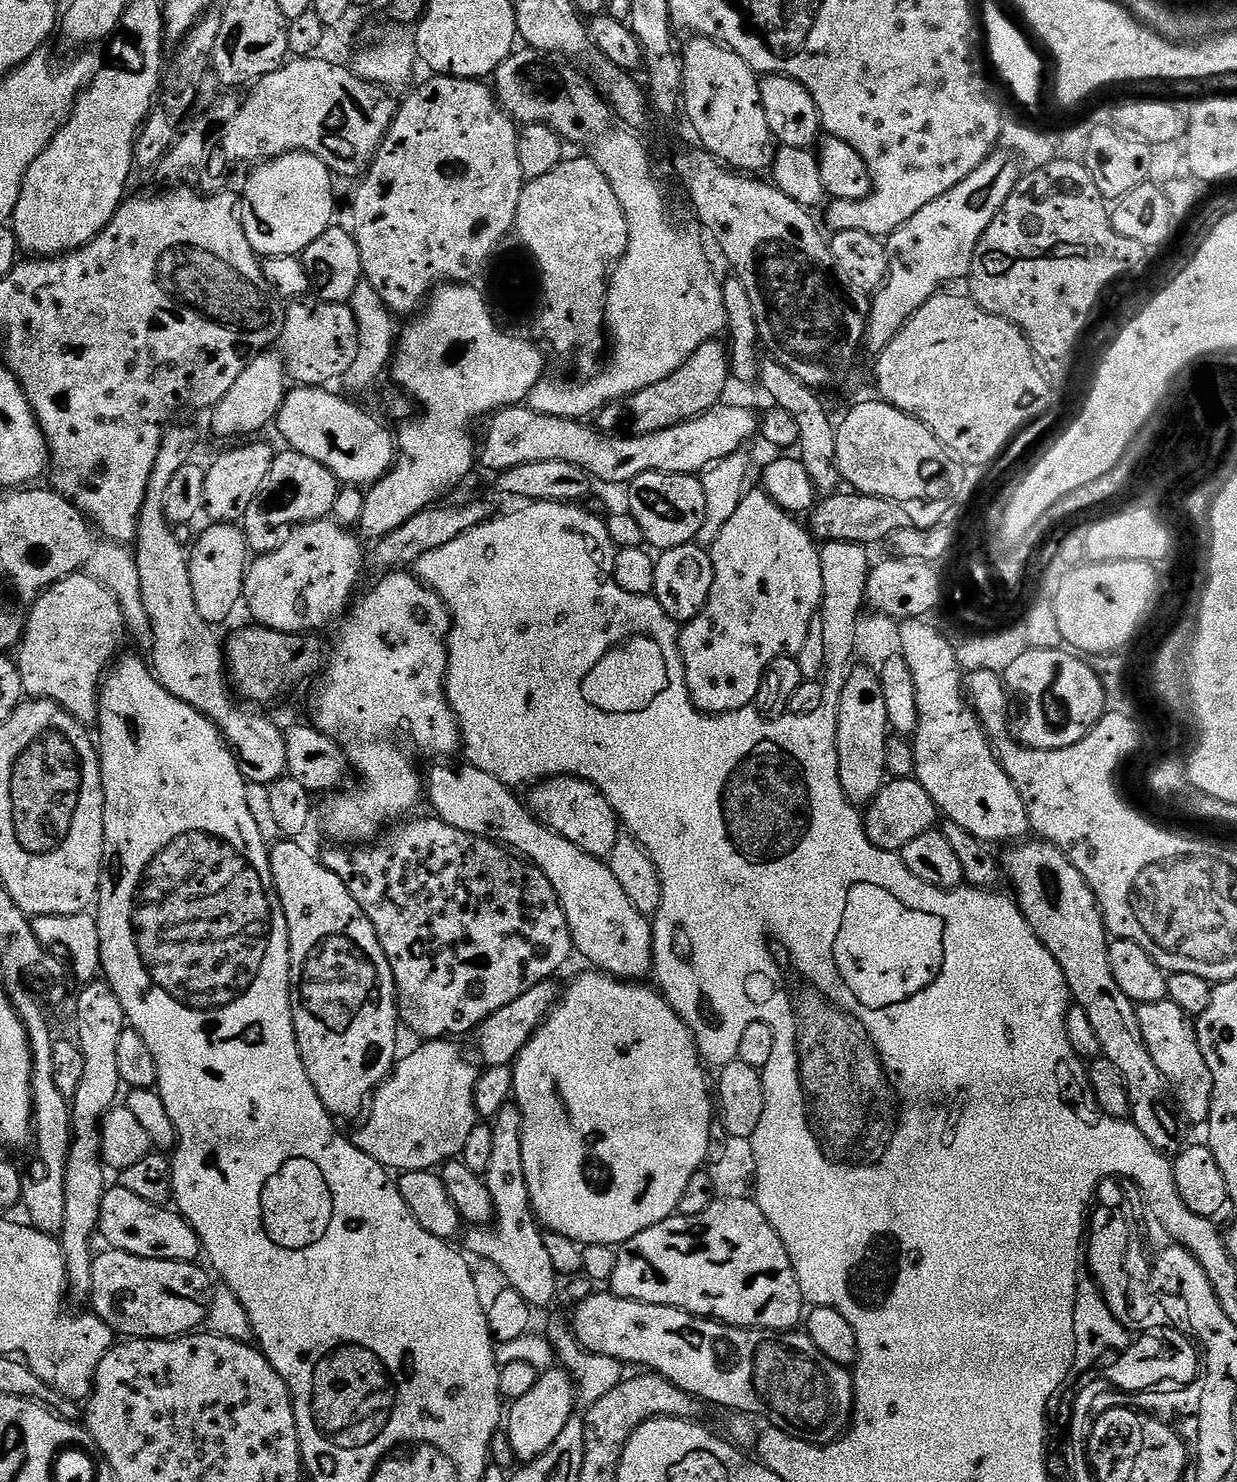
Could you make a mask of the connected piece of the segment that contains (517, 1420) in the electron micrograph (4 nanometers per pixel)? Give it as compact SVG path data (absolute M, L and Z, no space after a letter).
M553 1366L541 1371L537 1376L540 1377L513 1402L512 1409L509 1412L507 1409L506 1412L508 1444L520 1462L536 1460L542 1454L546 1454L546 1450L550 1450L550 1446L554 1446L558 1434L562 1434L566 1422L570 1422L578 1404L577 1387L572 1383L571 1376L564 1371L563 1367Z

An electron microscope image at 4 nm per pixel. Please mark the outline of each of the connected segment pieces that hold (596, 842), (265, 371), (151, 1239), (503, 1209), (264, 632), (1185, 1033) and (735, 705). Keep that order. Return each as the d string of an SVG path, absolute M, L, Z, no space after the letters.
M554 776L537 783L531 792L530 809L537 820L588 855L599 858L612 855L616 841L622 835L622 825L610 802L593 784L579 780L577 776Z
M276 350L261 352L245 363L242 374L238 374L234 386L230 386L226 398L211 409L213 430L220 436L253 437L250 435L262 431L267 424L269 427L275 421L289 389L290 377L283 356Z
M119 1186L105 1191L98 1232L101 1237L104 1235L108 1248L117 1248L138 1258L196 1262L202 1256L198 1234L179 1212L163 1204L146 1202L146 1198L138 1198L138 1194L130 1194L130 1190Z
M506 1103L491 1121L492 1133L494 1134L494 1150L490 1157L490 1166L484 1171L484 1181L490 1190L490 1198L494 1198L494 1210L496 1211L494 1223L491 1226L472 1226L467 1229L463 1237L463 1247L467 1249L473 1257L481 1256L484 1260L489 1260L502 1275L505 1276L507 1287L513 1288L527 1304L535 1306L537 1309L544 1308L556 1296L556 1282L558 1275L549 1257L549 1251L543 1242L544 1232L536 1219L535 1212L532 1211L530 1202L530 1190L526 1186L526 1170L522 1166L522 1142L524 1141L524 1116L515 1103Z
M240 628L223 645L226 675L241 701L265 706L288 696L303 680L321 671L326 660L326 644L316 634L279 632L273 628Z
M1167 998L1139 1005L1136 1013L1138 1026L1142 1026L1146 1050L1150 1050L1150 1058L1154 1058L1154 1066L1158 1066L1162 1078L1167 1082L1168 1091L1172 1093L1179 1111L1192 1120L1207 1121L1212 1105L1212 1079L1210 1066L1206 1066L1206 1058L1202 1058L1202 1046L1198 1046L1193 1017Z
M763 490L749 491L742 498L738 510L734 510L730 522L726 522L726 526L722 526L718 538L711 541L710 551L712 565L714 566L714 586L710 590L710 598L706 602L704 609L691 622L683 625L680 629L680 653L686 670L686 686L694 706L702 712L709 714L737 712L755 705L758 686L762 686L762 678L766 674L770 662L774 662L774 658L779 656L800 654L800 651L808 644L808 631L811 628L813 631L814 621L817 619L820 610L820 603L824 600L822 594L822 562L820 561L820 548L811 531L805 525L803 528L796 520L799 519L793 513L779 508Z

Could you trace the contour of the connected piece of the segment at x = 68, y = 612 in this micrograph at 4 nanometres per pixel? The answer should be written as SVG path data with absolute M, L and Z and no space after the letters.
M81 570L72 576L62 578L57 584L51 584L45 592L41 592L34 606L28 611L24 637L21 638L14 656L18 670L22 674L25 697L53 700L80 724L95 725L100 715L100 685L113 659L112 651L123 640L126 640L124 615L114 594L110 594L110 590L102 586L102 582L89 576L87 571Z

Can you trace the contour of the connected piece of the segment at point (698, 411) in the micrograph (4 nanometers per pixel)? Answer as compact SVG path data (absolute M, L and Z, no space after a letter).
M719 339L708 340L670 378L662 378L662 382L654 382L654 386L646 386L646 390L638 390L633 396L625 396L623 431L629 436L645 436L658 430L666 430L670 426L678 426L684 420L693 420L696 416L709 412L725 399L724 391L730 385L730 352L720 345Z

